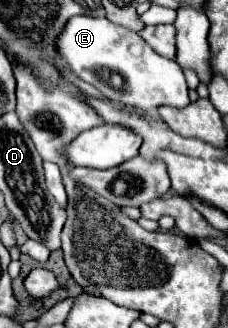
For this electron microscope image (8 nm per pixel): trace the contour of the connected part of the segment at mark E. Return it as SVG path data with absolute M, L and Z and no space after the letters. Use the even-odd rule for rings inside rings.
M74 16L56 38L56 52L78 78L98 88L108 100L142 110L154 110L162 104L176 108L190 104L182 68L174 60L156 54L136 32L112 24L108 18Z

